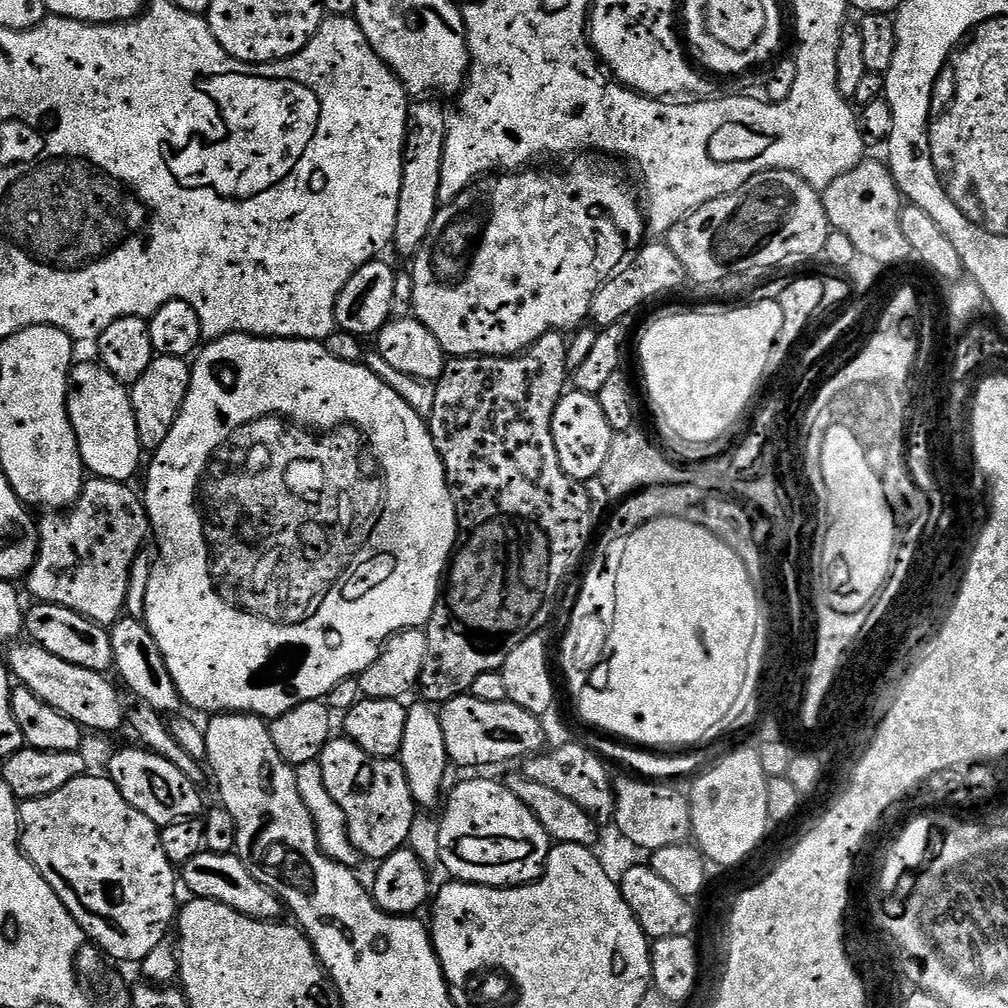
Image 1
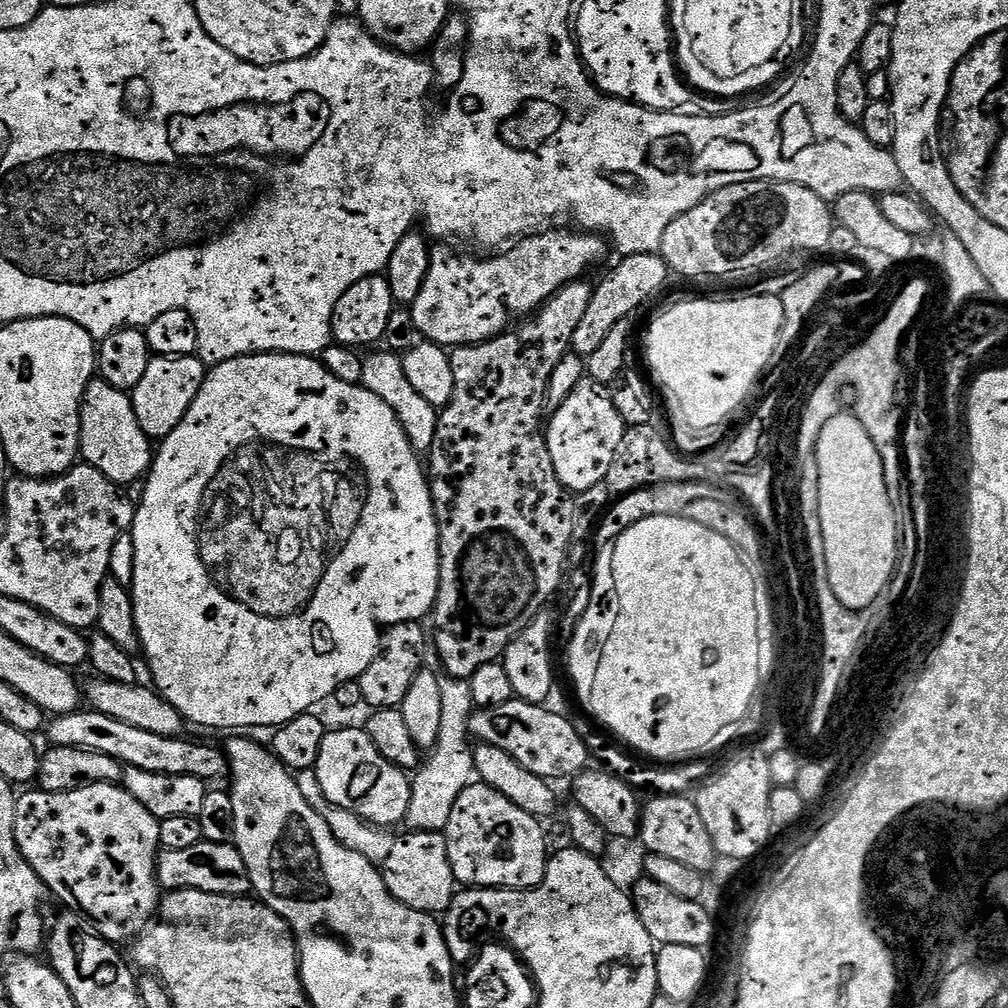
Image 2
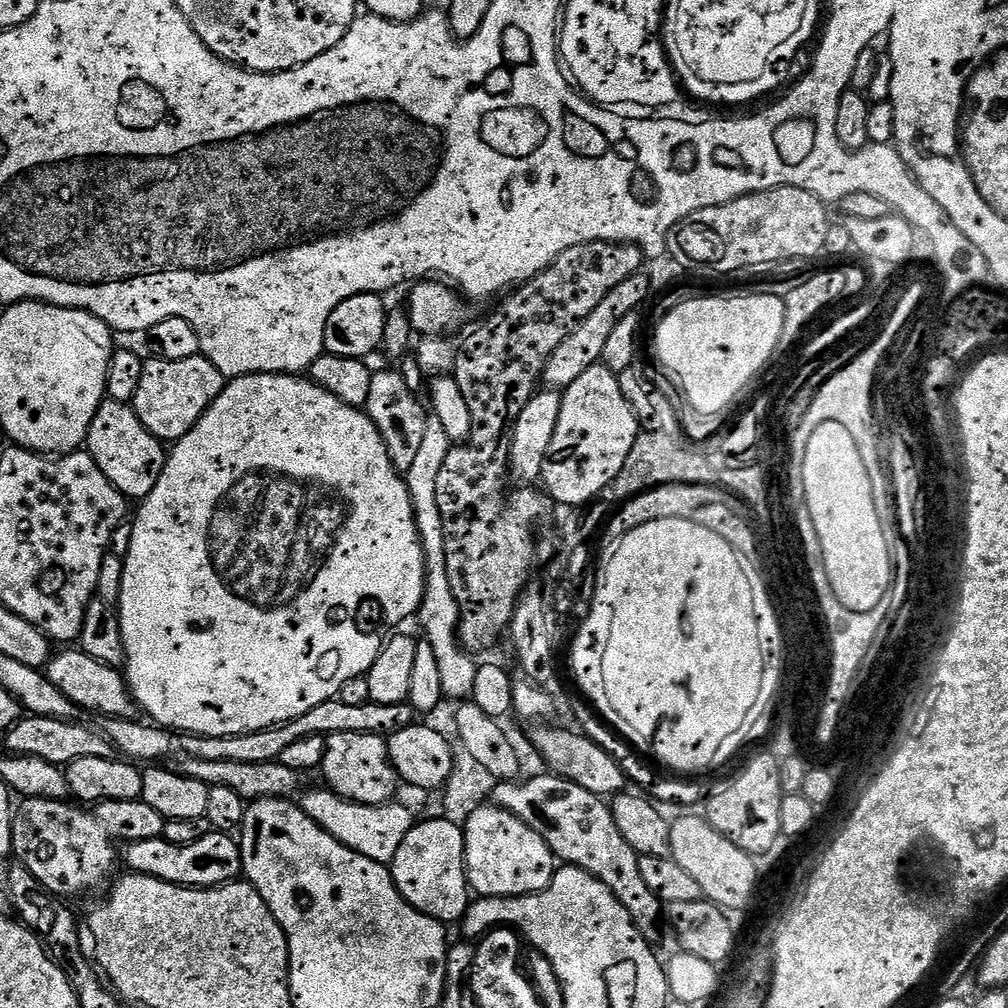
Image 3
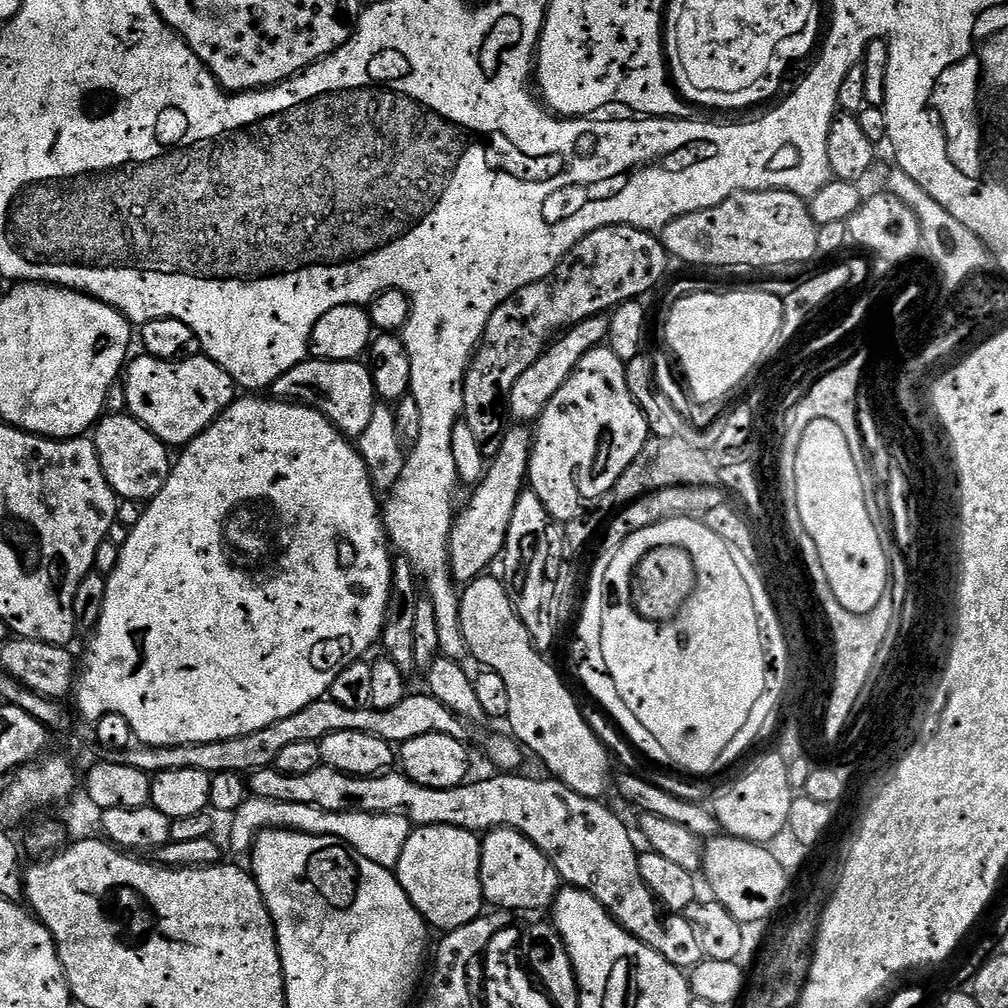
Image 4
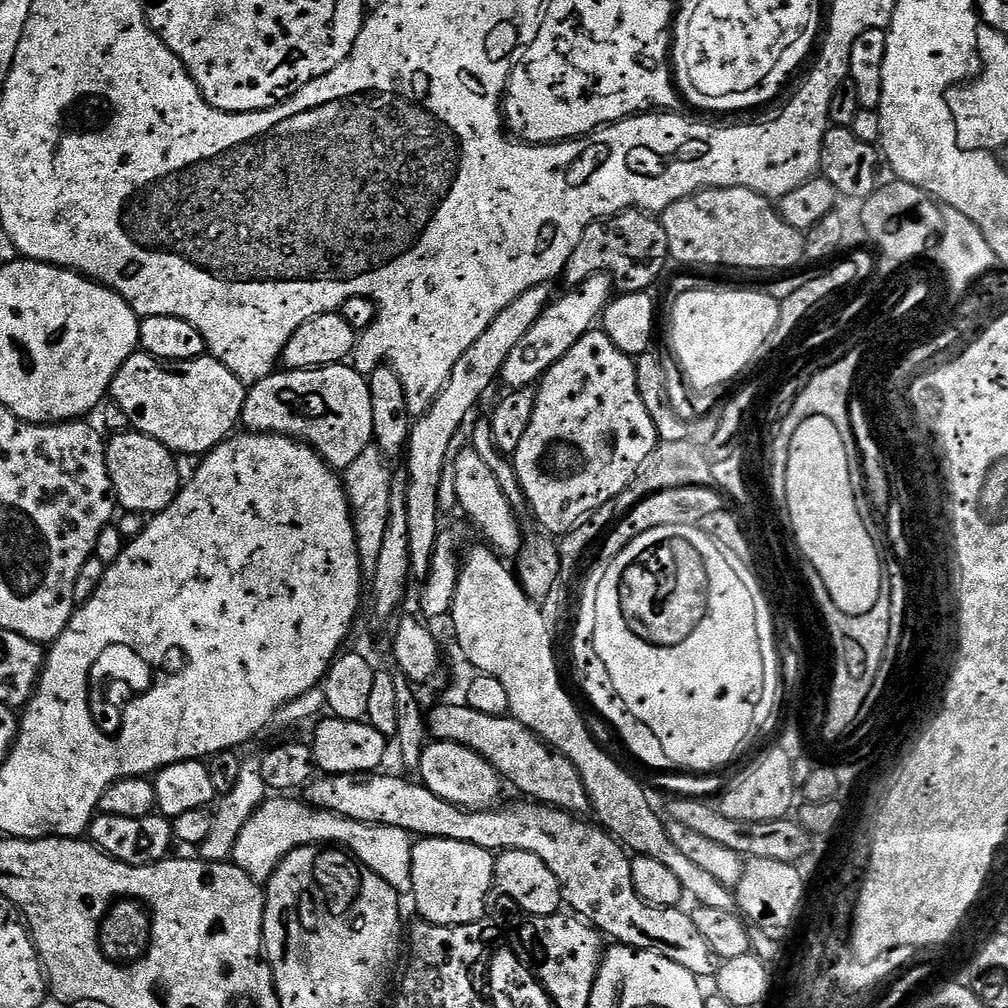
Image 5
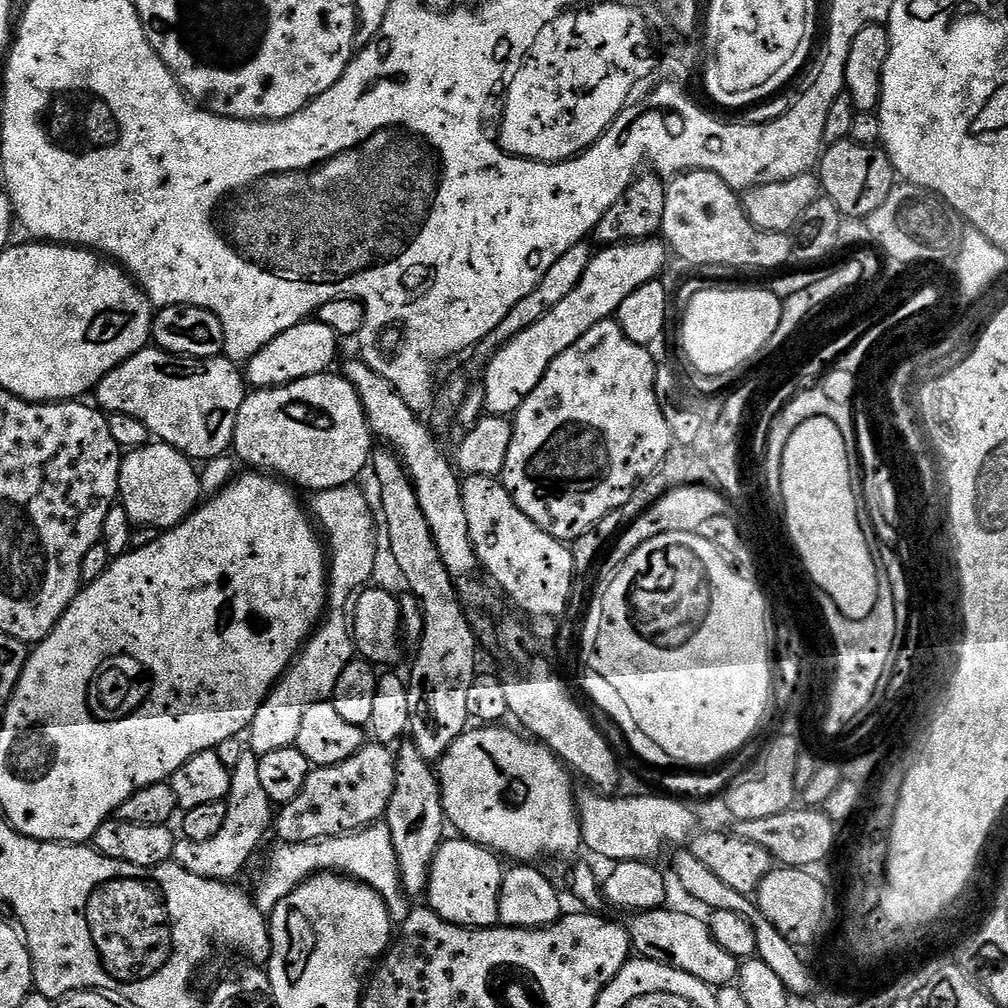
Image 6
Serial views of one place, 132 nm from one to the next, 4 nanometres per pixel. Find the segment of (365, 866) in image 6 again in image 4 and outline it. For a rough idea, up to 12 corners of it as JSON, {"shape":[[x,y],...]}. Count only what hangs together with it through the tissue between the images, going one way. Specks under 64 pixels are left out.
{"shape":[[249,795],[228,840],[247,853],[256,833],[291,828],[337,836],[395,869],[414,827],[406,816],[327,812]]}

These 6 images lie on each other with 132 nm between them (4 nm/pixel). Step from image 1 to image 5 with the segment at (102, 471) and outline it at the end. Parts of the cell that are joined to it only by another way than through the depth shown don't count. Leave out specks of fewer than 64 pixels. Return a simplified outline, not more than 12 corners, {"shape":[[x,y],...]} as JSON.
{"shape":[[115,433],[106,466],[123,511],[155,514],[182,477],[166,445]]}

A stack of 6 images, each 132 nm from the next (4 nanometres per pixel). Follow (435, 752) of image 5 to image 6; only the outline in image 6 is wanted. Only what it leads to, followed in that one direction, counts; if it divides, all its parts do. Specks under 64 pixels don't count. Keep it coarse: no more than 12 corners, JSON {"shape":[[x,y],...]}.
{"shape":[[504,727],[438,761],[447,823],[512,862],[581,851],[569,769]]}

